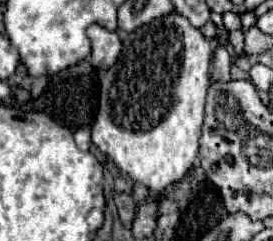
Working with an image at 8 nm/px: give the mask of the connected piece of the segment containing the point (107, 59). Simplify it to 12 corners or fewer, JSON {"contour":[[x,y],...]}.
{"contour":[[94,23],[88,27],[90,61],[106,69],[122,51],[116,31]]}

